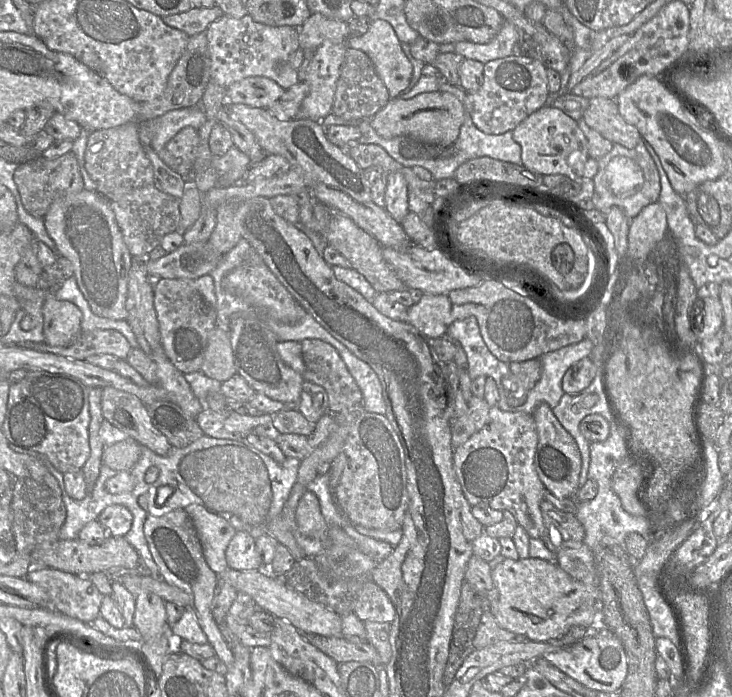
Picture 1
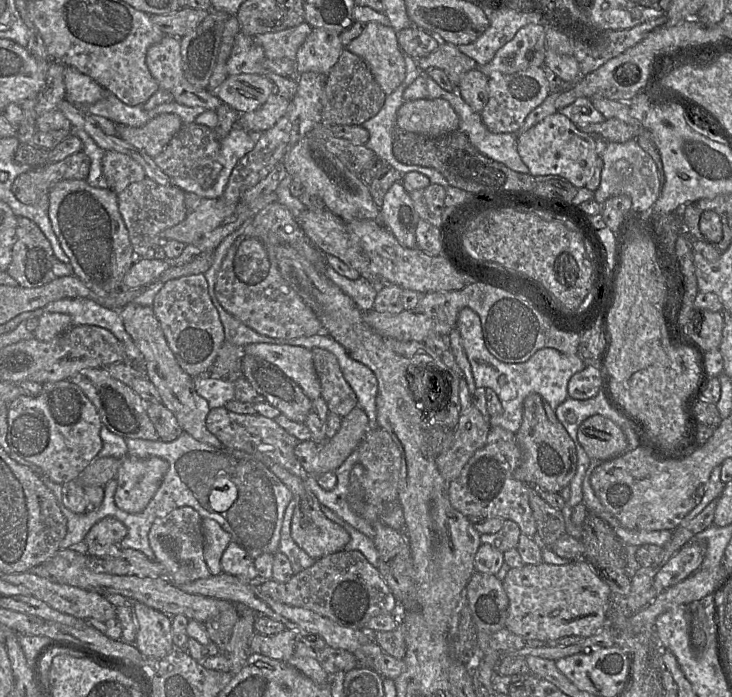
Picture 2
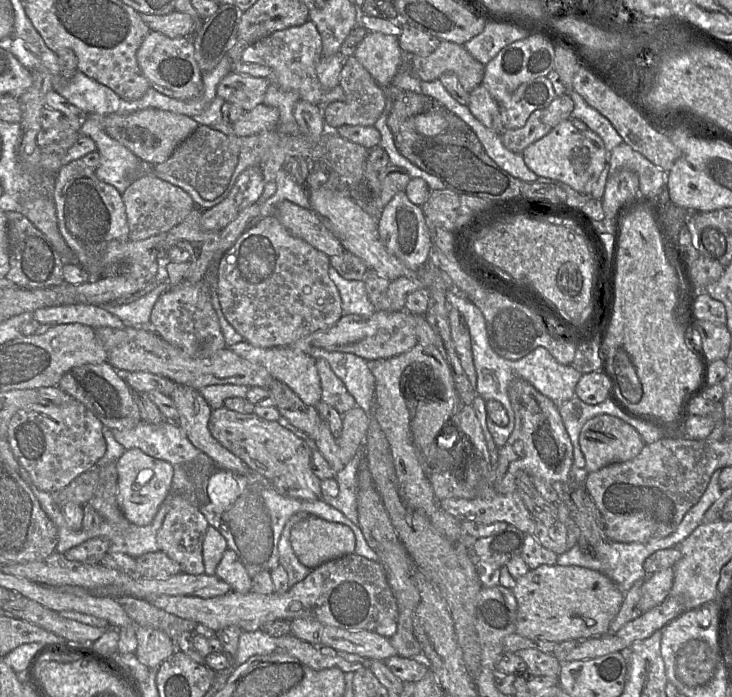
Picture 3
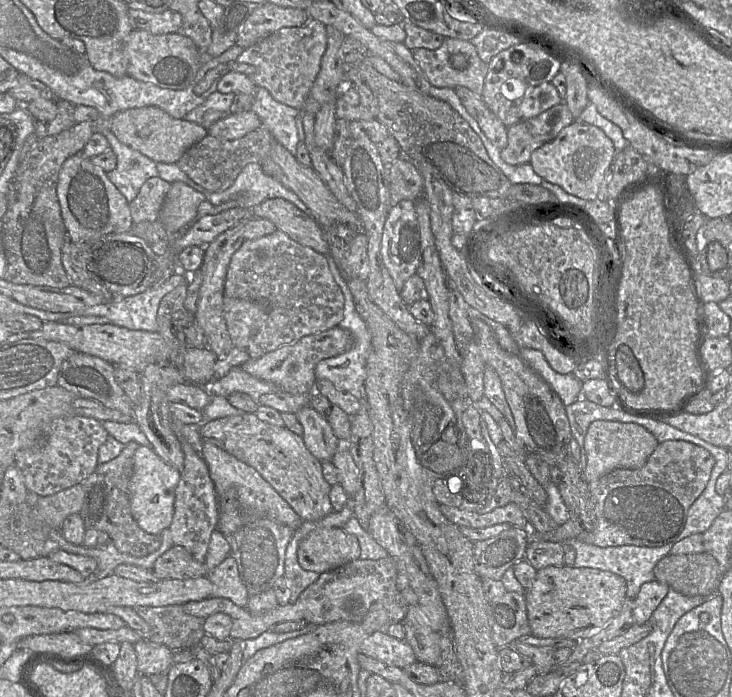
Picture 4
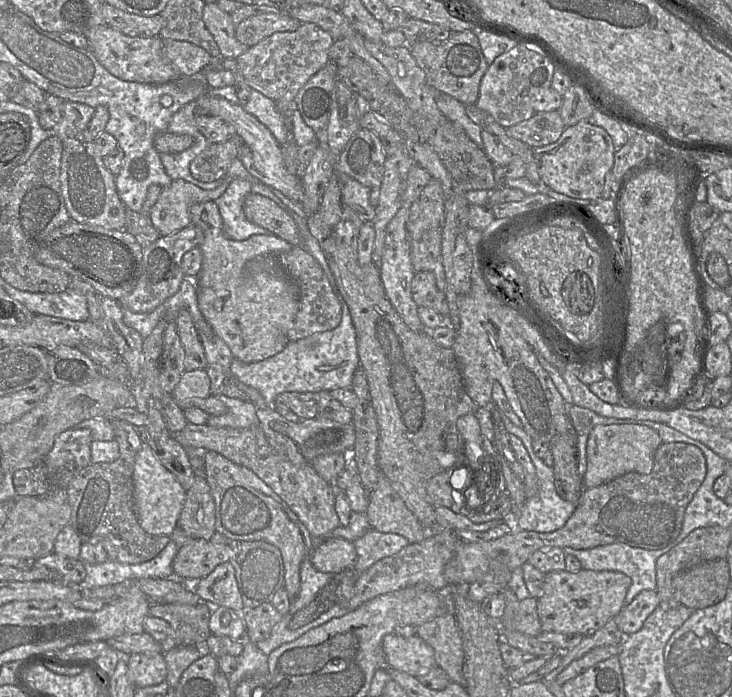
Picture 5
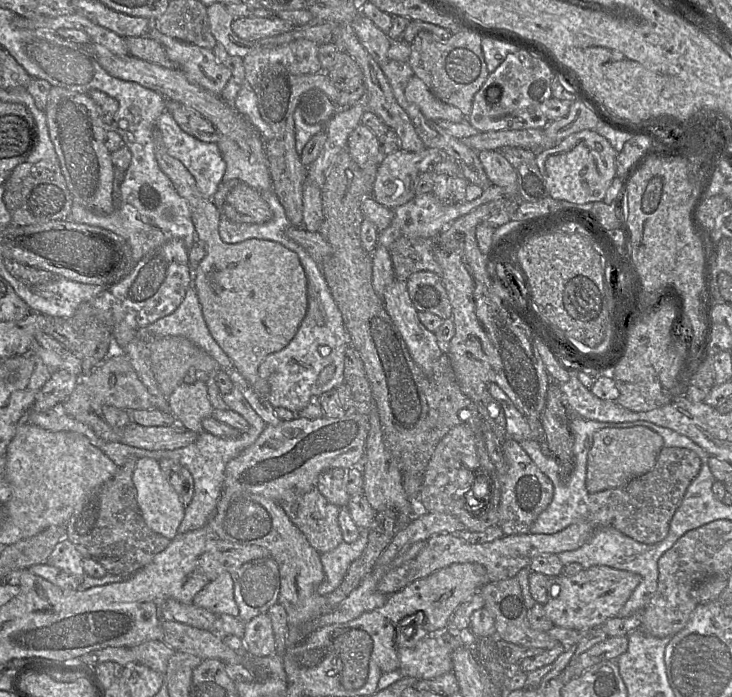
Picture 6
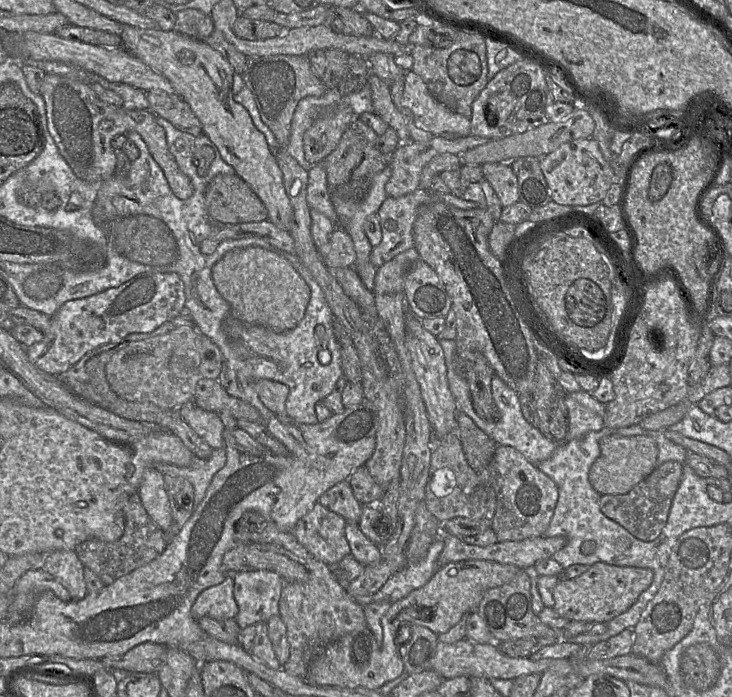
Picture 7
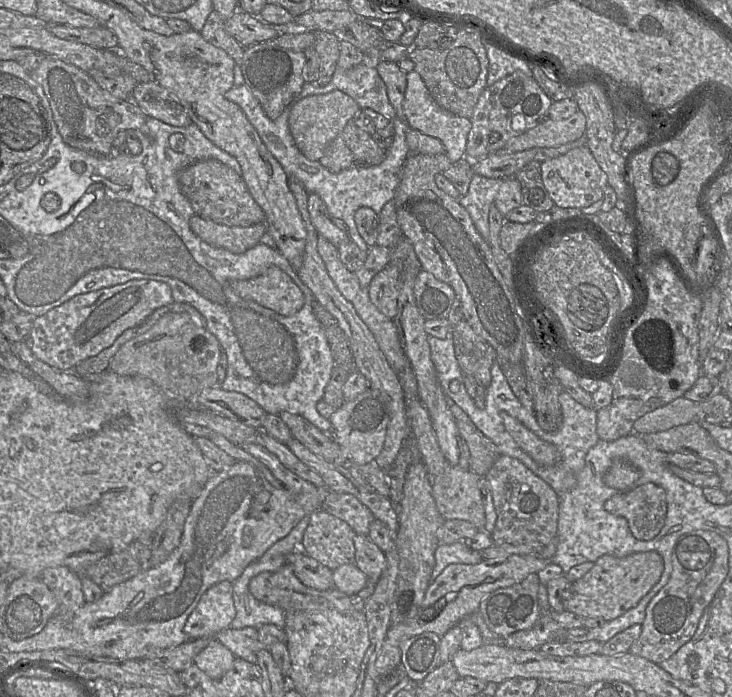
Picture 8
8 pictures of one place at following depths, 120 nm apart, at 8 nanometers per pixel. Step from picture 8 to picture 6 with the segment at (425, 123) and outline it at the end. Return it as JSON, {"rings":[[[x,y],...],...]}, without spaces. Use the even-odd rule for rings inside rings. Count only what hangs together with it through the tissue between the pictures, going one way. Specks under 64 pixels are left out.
{"rings":[[[416,75],[409,80],[406,86],[405,98],[408,102],[416,104],[423,115],[433,121],[459,123],[467,118],[458,108],[437,98]]]}

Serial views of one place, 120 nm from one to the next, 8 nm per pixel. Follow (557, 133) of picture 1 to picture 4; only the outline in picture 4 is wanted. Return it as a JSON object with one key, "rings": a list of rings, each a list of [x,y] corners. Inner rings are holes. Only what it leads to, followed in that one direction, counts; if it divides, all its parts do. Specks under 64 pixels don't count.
{"rings":[[[574,121],[563,128],[553,140],[533,151],[529,163],[542,179],[588,201],[597,199],[604,174],[611,166],[614,156],[613,142],[600,128]]]}

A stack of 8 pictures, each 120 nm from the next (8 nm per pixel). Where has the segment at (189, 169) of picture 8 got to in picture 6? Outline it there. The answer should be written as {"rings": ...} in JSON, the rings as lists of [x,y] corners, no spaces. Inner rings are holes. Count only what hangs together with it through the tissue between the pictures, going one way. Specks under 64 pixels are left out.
{"rings":[[[243,182],[228,192],[221,212],[230,221],[248,224],[263,224],[273,217],[262,194]]]}

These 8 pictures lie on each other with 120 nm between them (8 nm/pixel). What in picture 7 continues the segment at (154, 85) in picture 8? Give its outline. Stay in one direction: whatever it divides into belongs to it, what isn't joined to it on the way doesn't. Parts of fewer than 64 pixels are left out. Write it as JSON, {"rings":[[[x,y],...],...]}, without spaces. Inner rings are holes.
{"rings":[[[149,91],[146,96],[149,102],[149,110],[157,117],[168,120],[180,131],[194,136],[203,134],[199,119],[182,98],[163,91]]]}

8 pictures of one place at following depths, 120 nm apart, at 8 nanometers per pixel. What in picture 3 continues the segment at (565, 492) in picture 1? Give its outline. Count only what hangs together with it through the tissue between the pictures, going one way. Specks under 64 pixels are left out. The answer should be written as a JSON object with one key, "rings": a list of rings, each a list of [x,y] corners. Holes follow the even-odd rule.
{"rings":[[[522,378],[508,384],[508,396],[515,416],[515,426],[504,446],[499,447],[494,488],[500,494],[516,491],[516,473],[525,471],[549,483],[565,482],[573,464],[573,446],[559,414],[548,397]]]}

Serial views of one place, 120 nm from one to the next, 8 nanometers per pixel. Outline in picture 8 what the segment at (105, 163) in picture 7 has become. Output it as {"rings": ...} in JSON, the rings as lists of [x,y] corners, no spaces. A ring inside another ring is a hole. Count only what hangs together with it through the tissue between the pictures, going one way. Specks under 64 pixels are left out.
{"rings":[[[43,58],[39,66],[29,74],[43,89],[49,102],[53,122],[63,141],[70,147],[97,156],[109,156],[113,150],[113,140],[120,131],[141,130],[147,114],[132,100],[121,100],[102,89],[91,75],[78,67],[61,60]]]}

